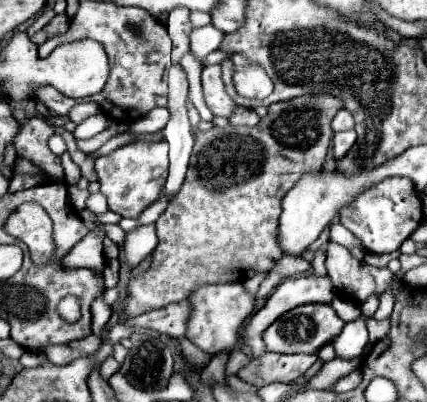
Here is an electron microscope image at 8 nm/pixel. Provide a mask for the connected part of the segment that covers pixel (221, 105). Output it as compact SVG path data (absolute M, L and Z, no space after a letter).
M220 64L202 69L201 85L204 88L204 100L212 110L212 114L228 118L236 108L236 104L230 100L230 96L224 90L224 82L220 78Z

